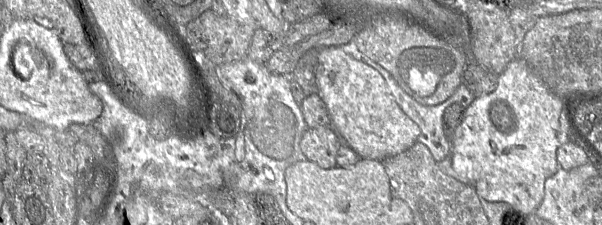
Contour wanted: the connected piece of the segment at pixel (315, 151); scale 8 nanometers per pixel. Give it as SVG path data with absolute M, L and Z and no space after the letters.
M332 126L307 128L302 135L300 149L306 160L323 169L337 166L336 155L342 140Z

